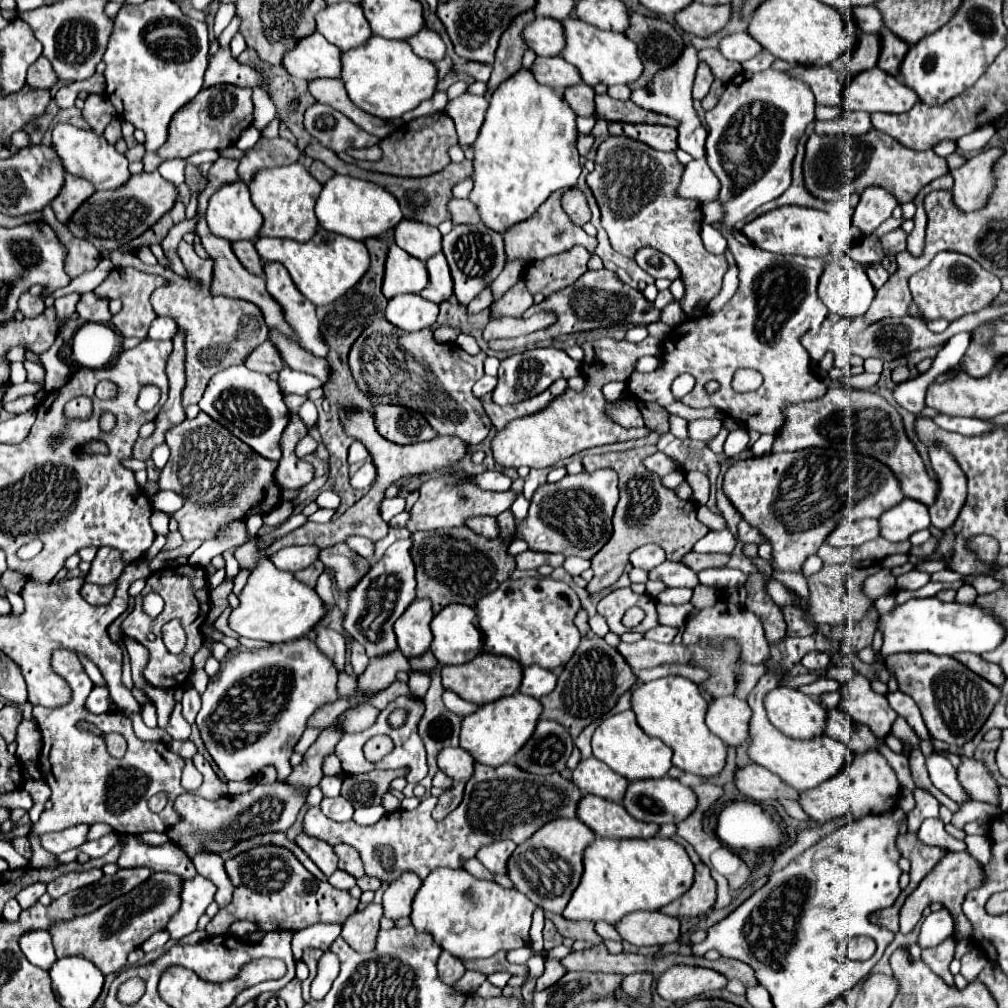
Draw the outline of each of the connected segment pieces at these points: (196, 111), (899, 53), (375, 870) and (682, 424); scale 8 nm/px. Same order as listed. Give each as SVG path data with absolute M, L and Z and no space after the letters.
M216 85L210 89L202 89L188 105L184 105L168 127L168 139L160 151L146 153L142 163L144 171L156 171L160 161L168 159L186 159L202 149L226 149L234 145L244 129L252 125L252 91L240 89L234 85Z
M884 29L880 31L880 59L878 59L878 67L882 71L886 71L888 75L894 75L898 77L898 69L900 69L900 63L908 51L908 45L896 37L892 31Z
M476 763L472 779L466 783L462 803L442 821L432 819L430 813L434 809L434 797L428 797L422 799L414 811L398 809L394 813L386 813L370 827L356 825L354 821L336 823L324 817L320 807L312 807L304 815L302 833L326 841L332 847L338 843L354 847L360 853L366 875L378 877L384 883L392 883L408 869L424 879L438 867L462 867L462 861L474 857L476 851L488 843L500 839L524 843L544 823L558 817L576 817L576 803L580 797L580 789L572 781L560 777L560 773L532 775L512 763L504 763L500 767L484 767Z
M670 415L670 417L668 417L668 423L670 423L670 433L672 433L674 437L678 437L678 439L688 439L688 431L686 431L688 421L686 421L686 419L676 417L676 415Z

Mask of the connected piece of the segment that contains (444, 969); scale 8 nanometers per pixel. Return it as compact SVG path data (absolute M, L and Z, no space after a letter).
M442 951L440 953L440 959L438 959L438 975L440 975L442 983L454 985L464 975L464 971L466 969L460 963L460 959L456 959L454 955L450 955L448 951Z

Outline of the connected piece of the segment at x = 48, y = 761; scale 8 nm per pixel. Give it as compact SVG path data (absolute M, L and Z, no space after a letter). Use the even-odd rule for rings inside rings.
M64 649L52 651L52 669L68 683L68 687L72 689L72 699L64 707L32 709L32 715L36 719L44 741L43 754L41 752L41 755L44 755L44 781L52 789L50 801L54 805L50 811L44 811L40 815L40 821L32 827L32 837L30 837L34 851L30 867L50 867L50 869L56 867L56 863L54 855L42 851L40 847L42 833L62 831L80 823L86 825L106 823L118 835L142 835L146 831L164 833L168 827L172 827L178 819L176 811L172 809L172 803L180 793L184 793L184 787L180 785L180 775L186 765L186 761L180 755L176 755L166 743L138 739L132 731L132 721L128 719L128 715L88 713L84 709L84 701L95 685L84 673L82 663L72 651ZM78 721L92 723L94 727L98 727L98 731L122 733L128 743L126 755L122 759L110 757L104 745L104 737L88 729L80 729ZM160 791L168 793L168 805L160 813L152 813L148 809L148 799Z

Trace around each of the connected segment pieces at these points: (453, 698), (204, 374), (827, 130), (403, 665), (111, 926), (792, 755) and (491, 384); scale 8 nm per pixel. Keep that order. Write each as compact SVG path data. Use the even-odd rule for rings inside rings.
M448 689L442 693L442 701L444 701L444 705L446 705L452 713L458 713L458 715L462 715L462 717L470 715L472 711L476 711L476 705L474 705L474 703L466 703L462 697L458 697L454 691L448 691Z
M180 241L176 253L182 259L184 267L188 269L190 277L180 277L172 269L164 269L160 265L154 267L144 265L132 253L112 251L110 261L114 267L132 265L146 273L160 273L166 279L166 285L154 291L152 305L156 313L172 317L178 323L178 327L186 331L186 387L184 387L184 401L182 401L186 407L202 399L204 389L214 373L232 365L242 365L244 357L268 339L268 325L264 323L264 317L256 305L242 299L208 295L210 281L212 281L212 265L214 265L212 259L200 259L194 253L192 245L186 241Z
M856 111L856 113L842 113L830 121L816 121L814 131L818 135L832 135L832 133L848 133L848 135L864 135L872 129L870 113Z
M400 649L390 651L388 655L372 657L366 673L358 677L360 691L362 693L378 693L378 691L386 689L398 671L406 671L406 673L410 671L408 659L402 655Z
M154 873L136 891L116 897L100 909L80 915L68 921L56 921L50 925L50 935L58 957L78 955L90 959L104 975L118 973L126 965L130 951L138 949L152 933L166 929L170 917L180 909L180 885L182 879L172 873Z
M770 669L768 675L760 677L760 681L756 683L756 687L750 691L748 695L748 705L752 709L752 719L750 719L750 745L748 745L748 757L766 767L768 771L772 771L774 775L778 775L784 783L788 783L790 787L794 787L796 791L806 791L812 789L816 785L820 785L822 781L834 777L844 763L848 763L850 753L844 747L844 743L828 737L828 735L818 735L818 739L810 739L810 741L800 741L800 739L792 739L786 737L782 731L778 731L766 717L766 709L762 705L764 695L774 689L778 685L778 675L774 669Z
M484 375L476 385L474 385L474 389L472 389L472 393L476 393L478 395L478 399L484 395L481 400L491 400L491 394L494 391L494 387L496 387L496 379L494 377L488 377L488 375Z

